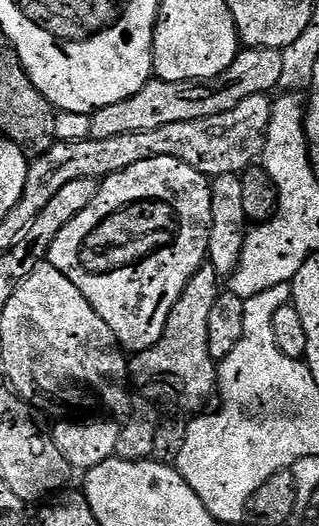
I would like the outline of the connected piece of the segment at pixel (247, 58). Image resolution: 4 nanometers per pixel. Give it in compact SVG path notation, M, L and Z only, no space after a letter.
M272 47L243 48L238 58L220 75L203 81L160 81L151 79L147 85L140 87L136 95L128 95L128 99L120 99L120 103L108 103L108 107L100 107L90 114L92 139L116 139L116 135L128 135L132 131L156 131L156 127L164 127L168 123L188 123L192 119L204 119L212 115L224 115L224 111L232 111L232 107L240 107L244 99L261 93L270 95L280 86L280 74L284 64L282 50Z

